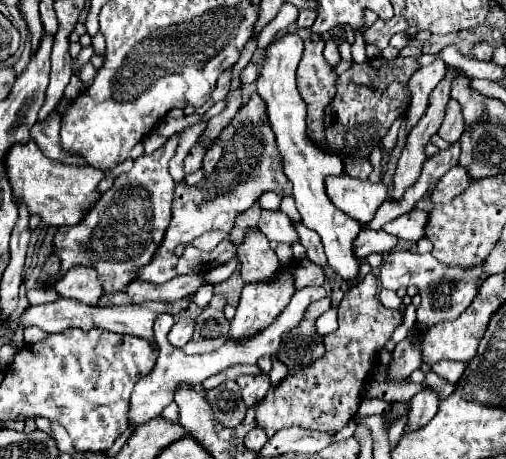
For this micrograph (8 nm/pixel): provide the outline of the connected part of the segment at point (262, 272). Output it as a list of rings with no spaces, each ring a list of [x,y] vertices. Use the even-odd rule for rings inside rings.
[[[247,228],[241,244],[237,244],[237,258],[241,278],[245,282],[269,280],[281,268],[275,252],[269,248],[269,240],[257,228]]]

